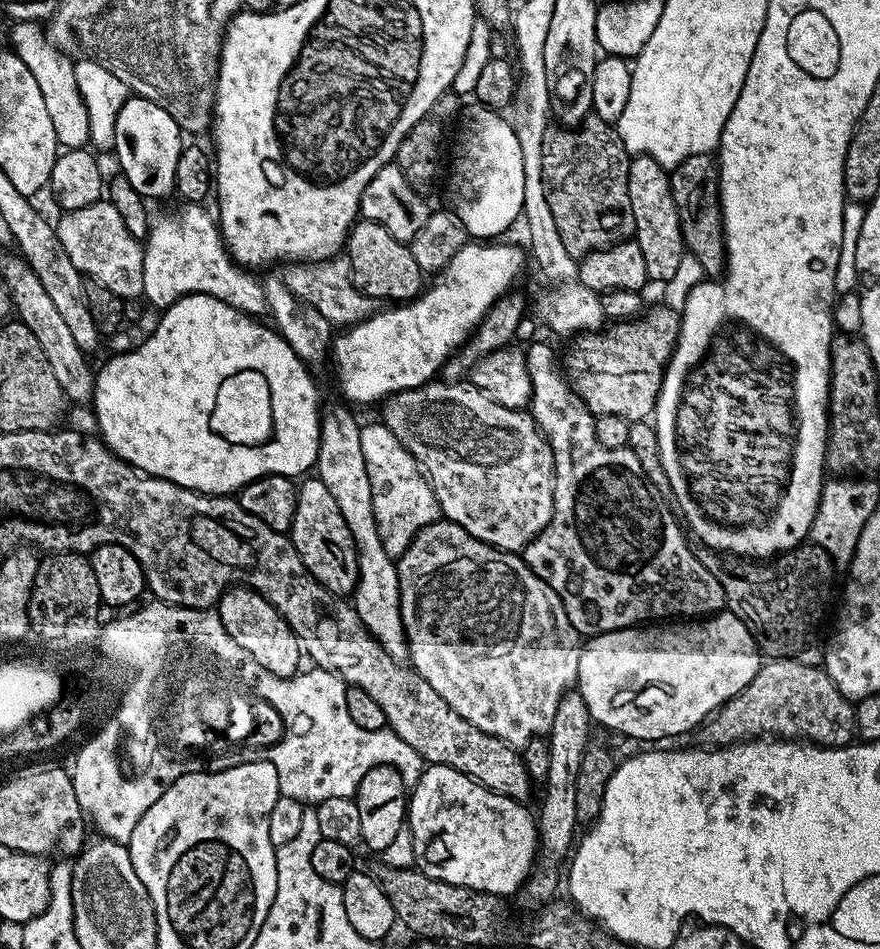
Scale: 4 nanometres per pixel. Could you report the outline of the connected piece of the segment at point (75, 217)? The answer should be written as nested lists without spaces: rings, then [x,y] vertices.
[[[107,202],[82,206],[82,210],[64,212],[61,220],[55,221],[55,232],[62,248],[80,275],[88,280],[97,280],[106,290],[114,290],[121,300],[140,298],[144,295],[142,266],[144,250],[141,241],[126,230],[118,210]]]

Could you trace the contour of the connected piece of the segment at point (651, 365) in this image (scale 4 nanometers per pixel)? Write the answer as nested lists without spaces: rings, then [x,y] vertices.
[[[663,302],[657,304],[657,308],[649,307],[631,322],[616,322],[605,327],[603,331],[585,332],[571,341],[572,353],[568,356],[568,364],[566,360],[566,379],[576,397],[593,416],[618,414],[631,422],[648,420],[655,413],[656,399],[664,381],[664,371],[674,354],[680,333],[680,312],[675,308],[669,308]]]

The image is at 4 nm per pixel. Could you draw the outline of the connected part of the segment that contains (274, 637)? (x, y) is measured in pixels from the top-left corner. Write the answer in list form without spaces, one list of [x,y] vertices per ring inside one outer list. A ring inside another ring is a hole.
[[[233,586],[227,589],[218,601],[218,611],[226,634],[242,646],[242,650],[255,659],[259,665],[276,676],[292,677],[301,671],[302,649],[294,630],[274,610],[274,606],[262,594],[247,586]]]

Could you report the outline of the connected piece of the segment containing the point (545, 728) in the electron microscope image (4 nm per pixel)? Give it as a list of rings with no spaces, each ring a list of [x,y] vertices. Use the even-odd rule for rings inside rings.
[[[437,519],[434,524],[427,524],[420,533],[413,538],[410,546],[396,560],[396,573],[400,587],[400,613],[402,626],[408,639],[408,660],[416,675],[420,676],[445,702],[455,710],[459,716],[478,726],[483,732],[490,733],[504,740],[517,750],[531,742],[535,736],[543,737],[551,733],[554,714],[560,705],[560,699],[577,683],[578,662],[580,661],[581,637],[574,630],[570,618],[564,613],[562,602],[542,578],[538,578],[528,569],[528,565],[515,552],[504,552],[501,548],[490,546],[478,538],[474,538],[462,526],[451,520]]]

